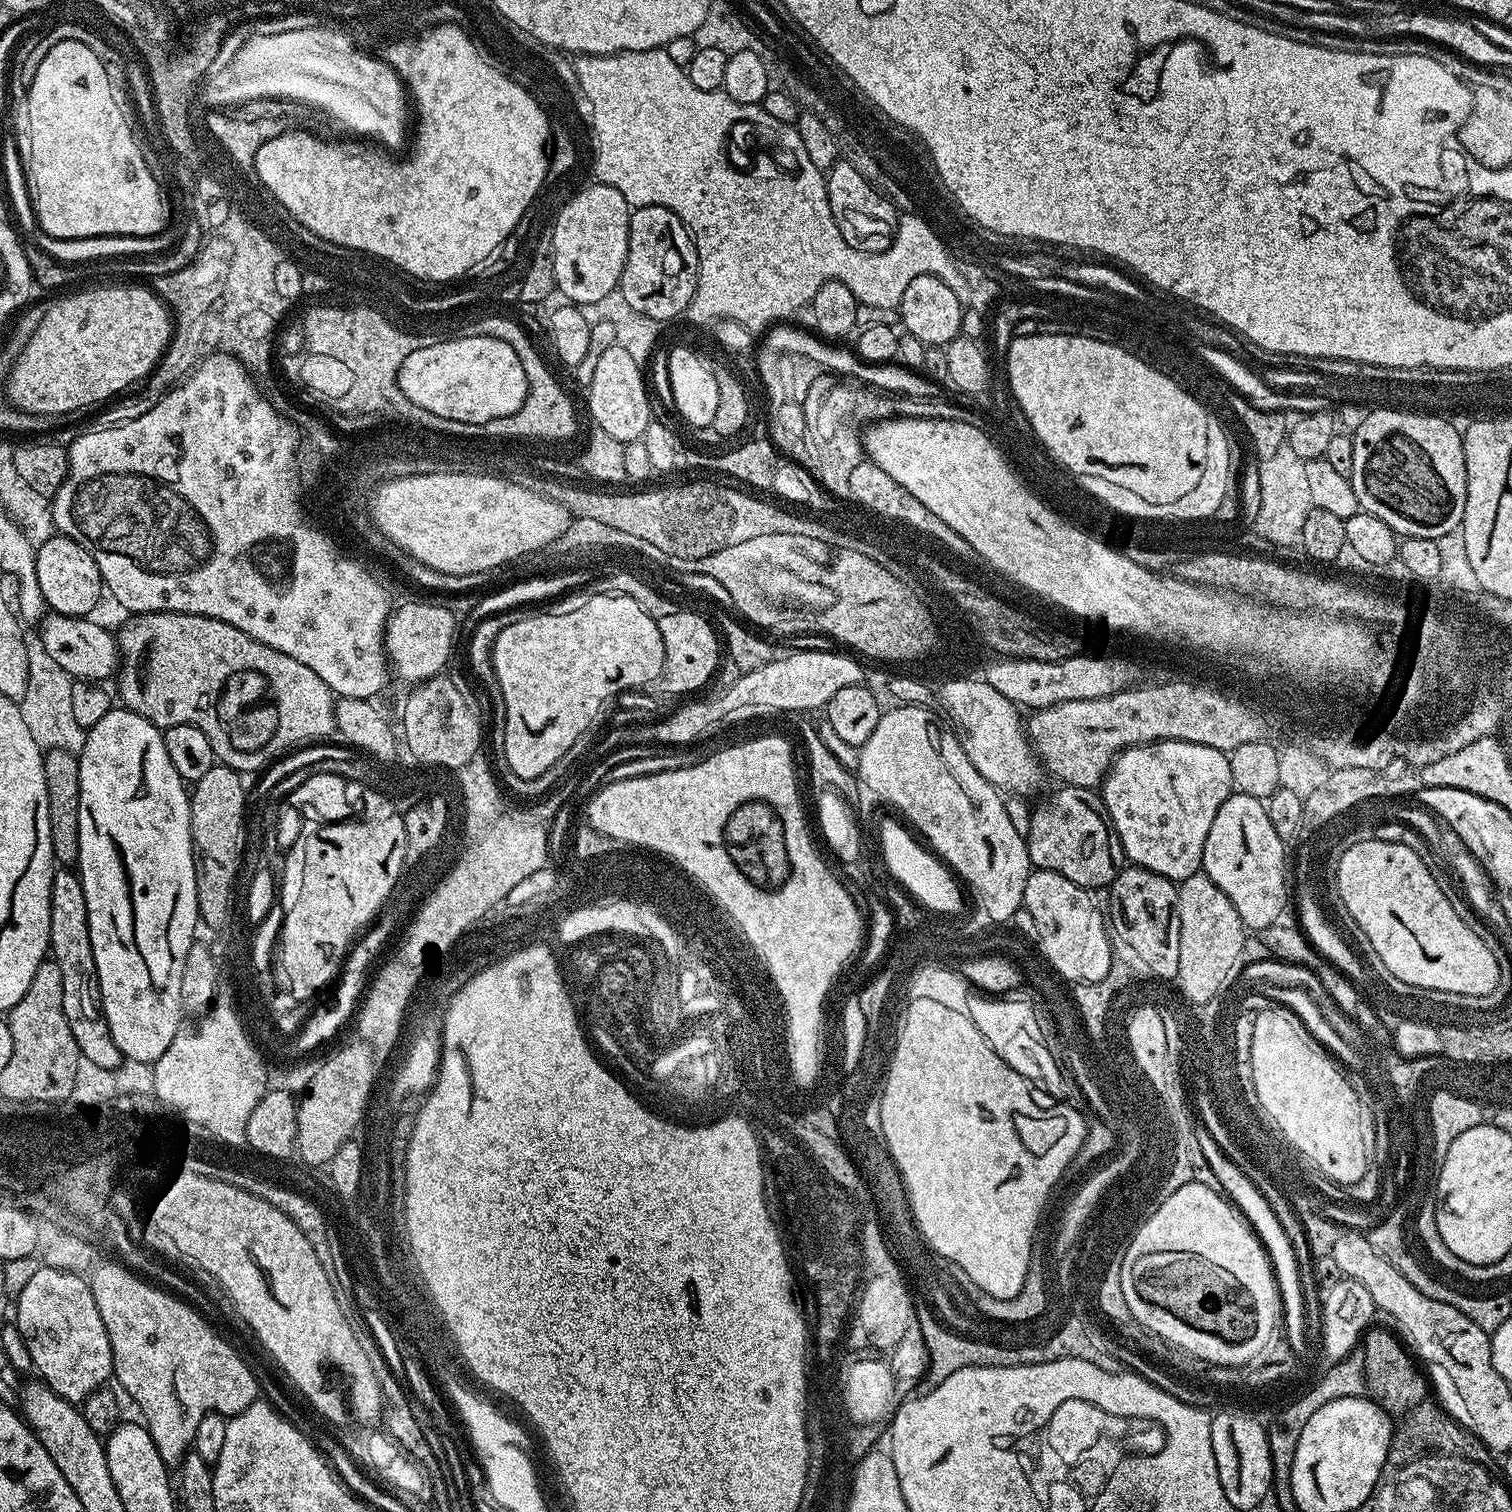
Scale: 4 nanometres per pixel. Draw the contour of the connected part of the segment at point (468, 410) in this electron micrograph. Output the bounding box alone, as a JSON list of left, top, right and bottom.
[398,337,528,424]

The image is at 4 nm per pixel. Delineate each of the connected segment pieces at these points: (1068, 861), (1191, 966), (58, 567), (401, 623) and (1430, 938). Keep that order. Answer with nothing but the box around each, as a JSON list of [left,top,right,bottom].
[[1026,787,1126,890],[1176,872,1246,1001],[36,534,105,617],[384,604,456,686],[1337,838,1501,995]]

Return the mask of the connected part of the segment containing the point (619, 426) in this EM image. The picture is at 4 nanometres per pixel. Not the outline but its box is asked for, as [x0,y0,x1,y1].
[586,344,654,445]

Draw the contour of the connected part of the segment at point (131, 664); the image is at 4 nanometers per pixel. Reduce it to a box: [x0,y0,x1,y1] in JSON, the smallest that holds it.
[114,612,337,774]

